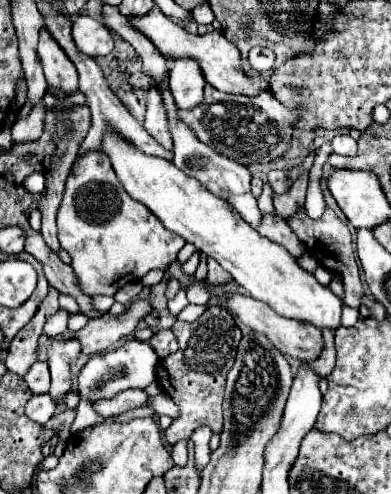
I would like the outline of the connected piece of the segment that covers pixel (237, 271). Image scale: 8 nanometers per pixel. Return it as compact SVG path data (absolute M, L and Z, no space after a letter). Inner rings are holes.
M107 134L105 136L103 150L111 158L113 170L115 170L119 182L123 184L123 188L127 190L127 194L131 198L135 198L137 202L145 204L165 224L165 228L169 228L171 232L175 232L181 238L185 238L187 242L191 242L205 256L215 258L221 264L221 268L227 270L233 276L233 280L239 286L243 286L247 290L247 294L251 294L255 300L261 300L261 302L269 304L281 316L297 318L297 320L309 322L309 324L313 324L317 328L337 328L341 324L341 306L343 306L341 298L335 296L329 288L323 288L315 280L313 274L309 274L303 268L299 268L299 264L295 262L295 258L285 248L273 244L271 240L263 238L257 230L253 230L231 208L231 204L227 204L225 200L219 200L215 194L207 192L195 178L187 176L173 162L169 162L165 158L157 158L157 156L145 156L145 154L137 152L131 144L123 142L123 138L119 138L115 134Z

